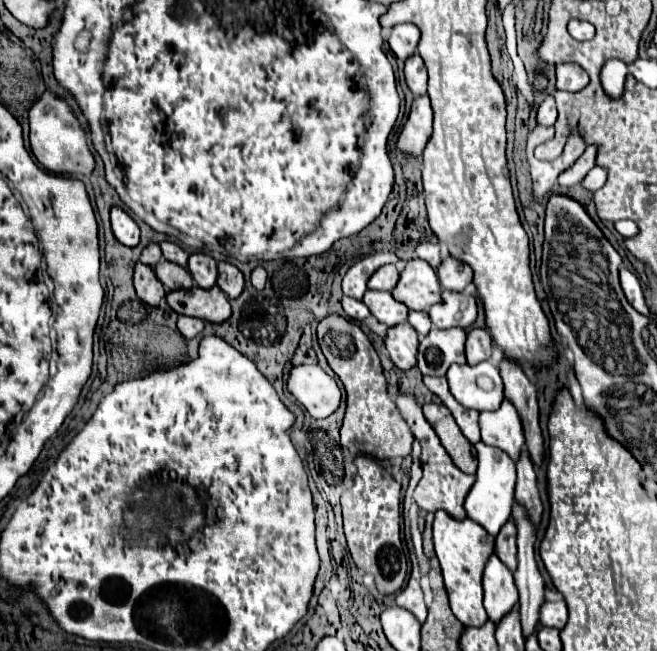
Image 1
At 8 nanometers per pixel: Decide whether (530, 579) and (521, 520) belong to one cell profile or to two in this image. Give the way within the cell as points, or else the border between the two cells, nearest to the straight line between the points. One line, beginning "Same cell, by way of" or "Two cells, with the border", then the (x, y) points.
Same cell, by way of (529, 562)

